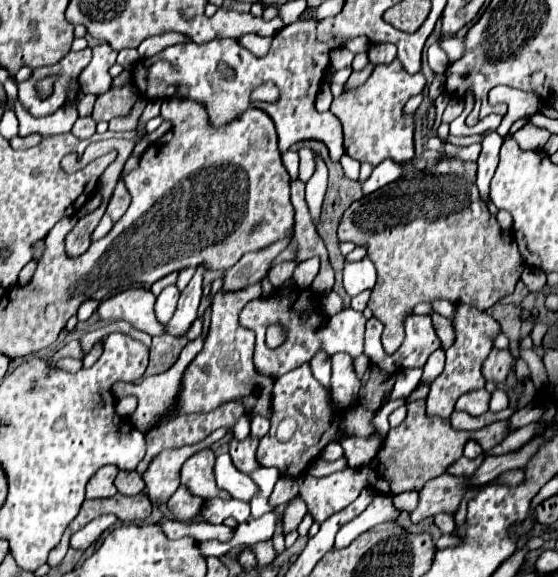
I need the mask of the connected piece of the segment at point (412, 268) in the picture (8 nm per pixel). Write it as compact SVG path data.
M443 159L435 167L425 171L409 171L395 183L353 201L339 221L337 239L353 241L367 249L367 257L377 267L377 283L373 287L369 307L373 315L385 325L383 347L391 355L403 343L403 323L413 313L417 303L433 303L447 299L451 303L471 305L479 311L487 311L505 295L515 291L515 283L521 277L523 261L515 241L499 237L499 225L483 203L475 185L477 163Z

